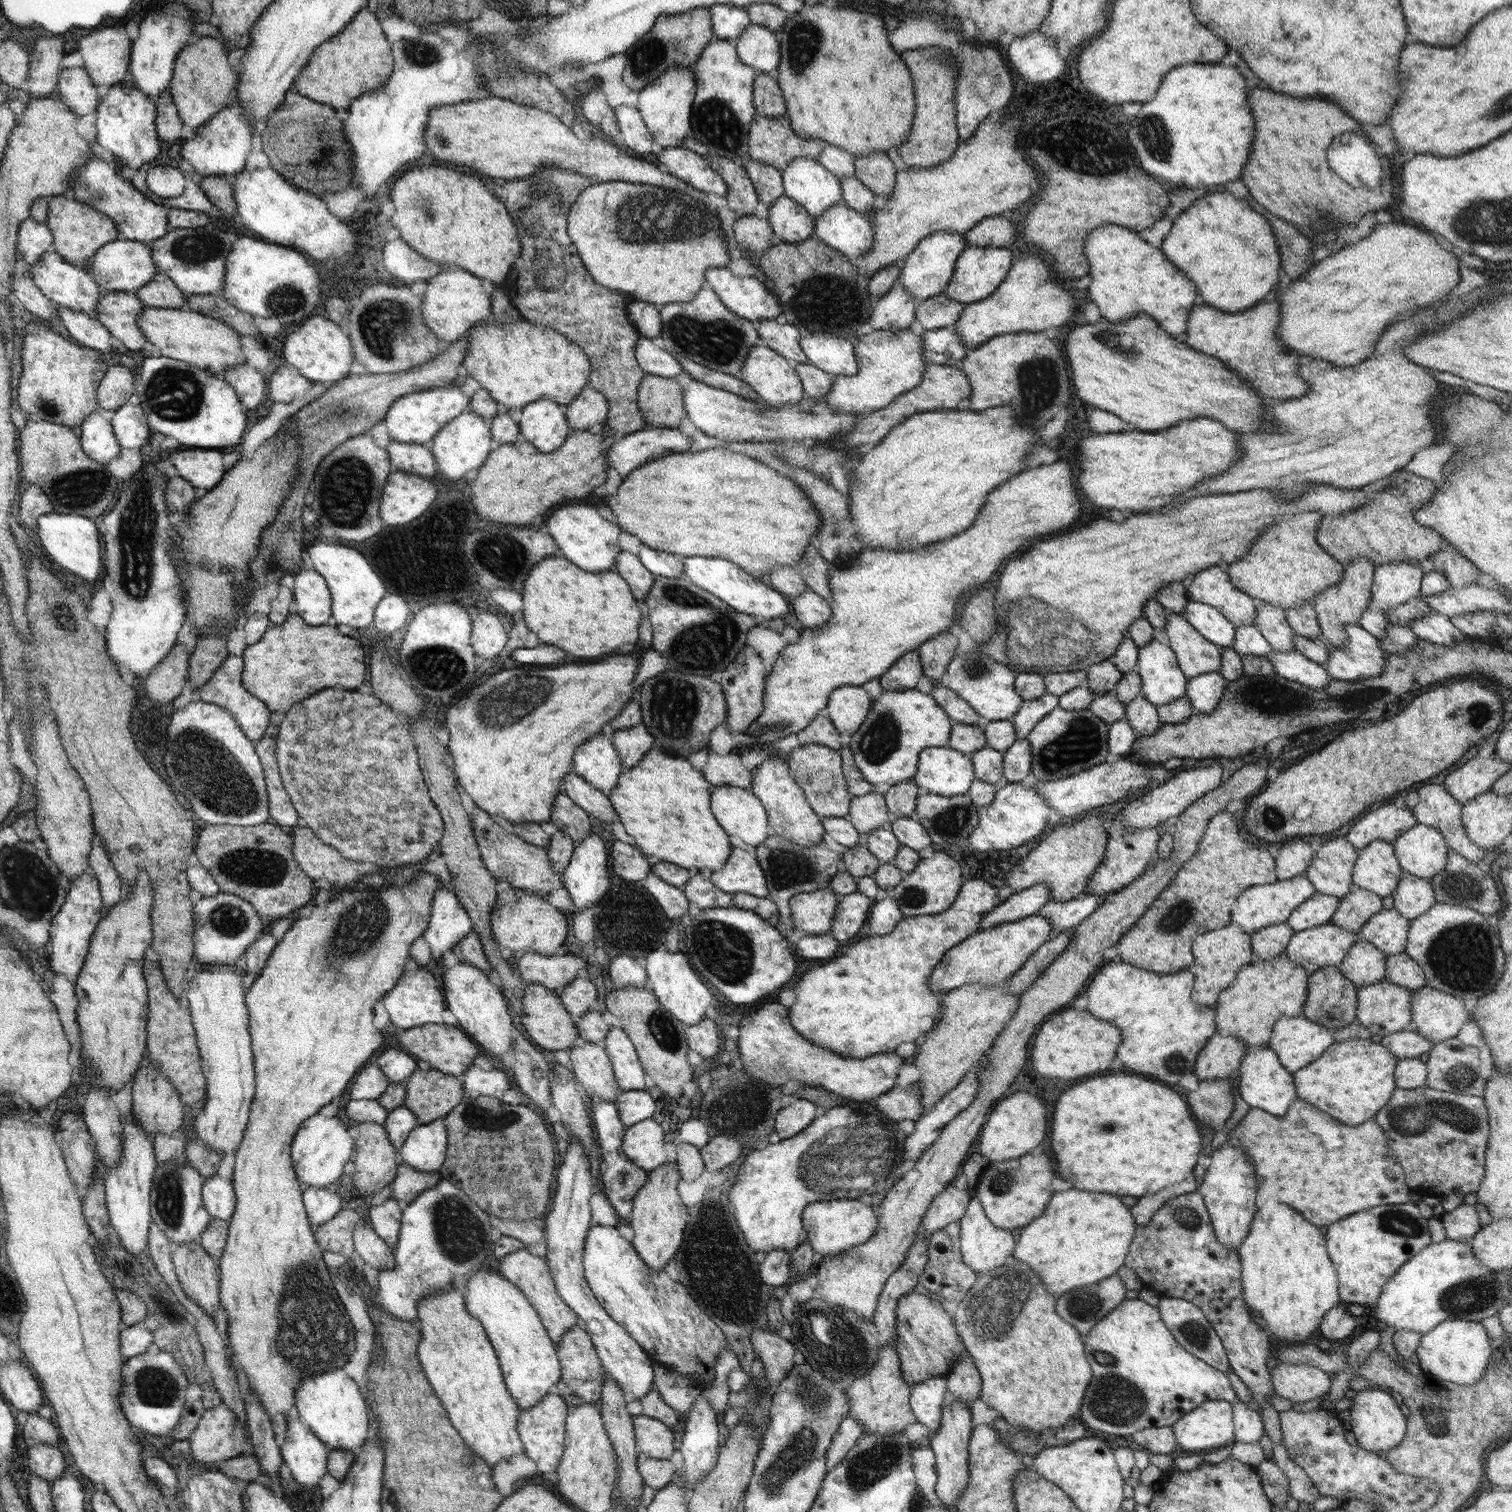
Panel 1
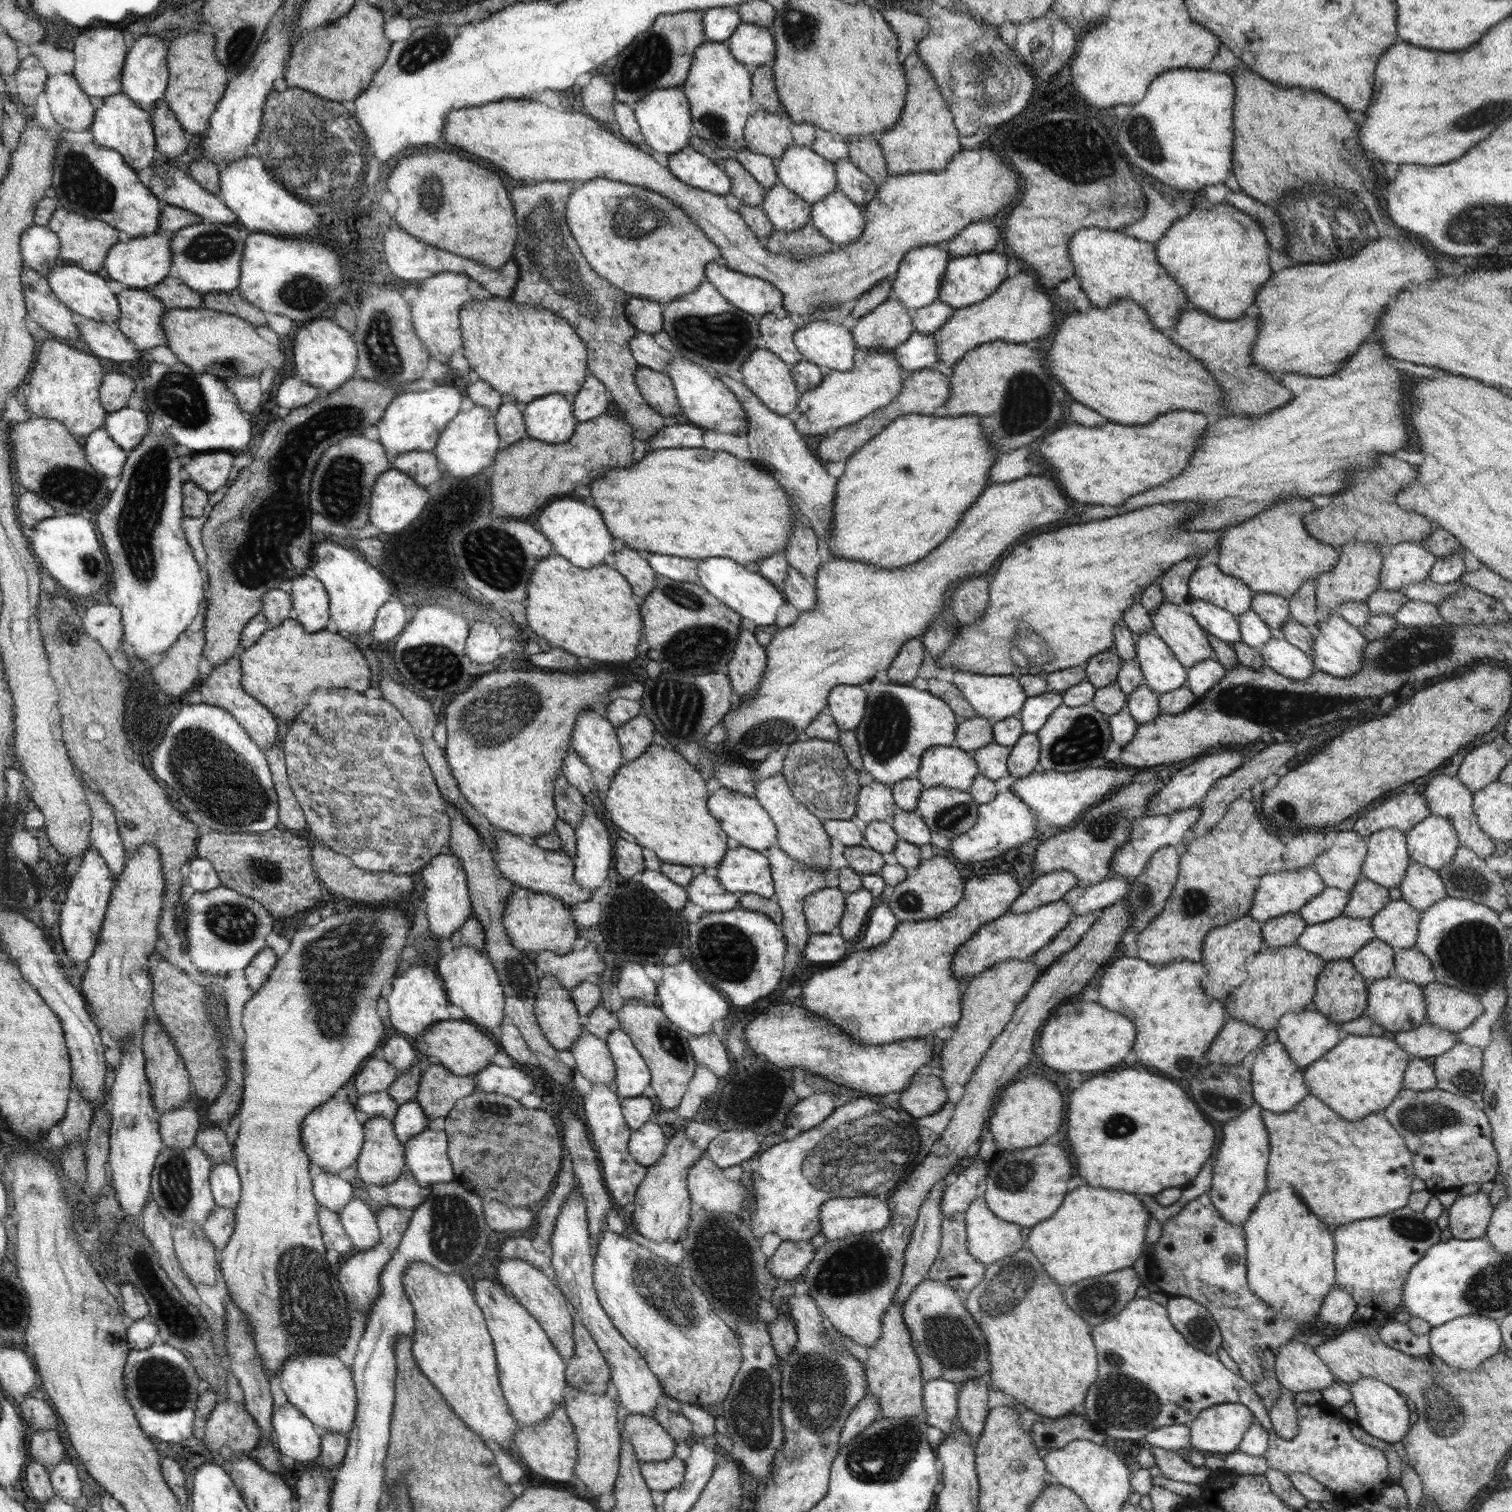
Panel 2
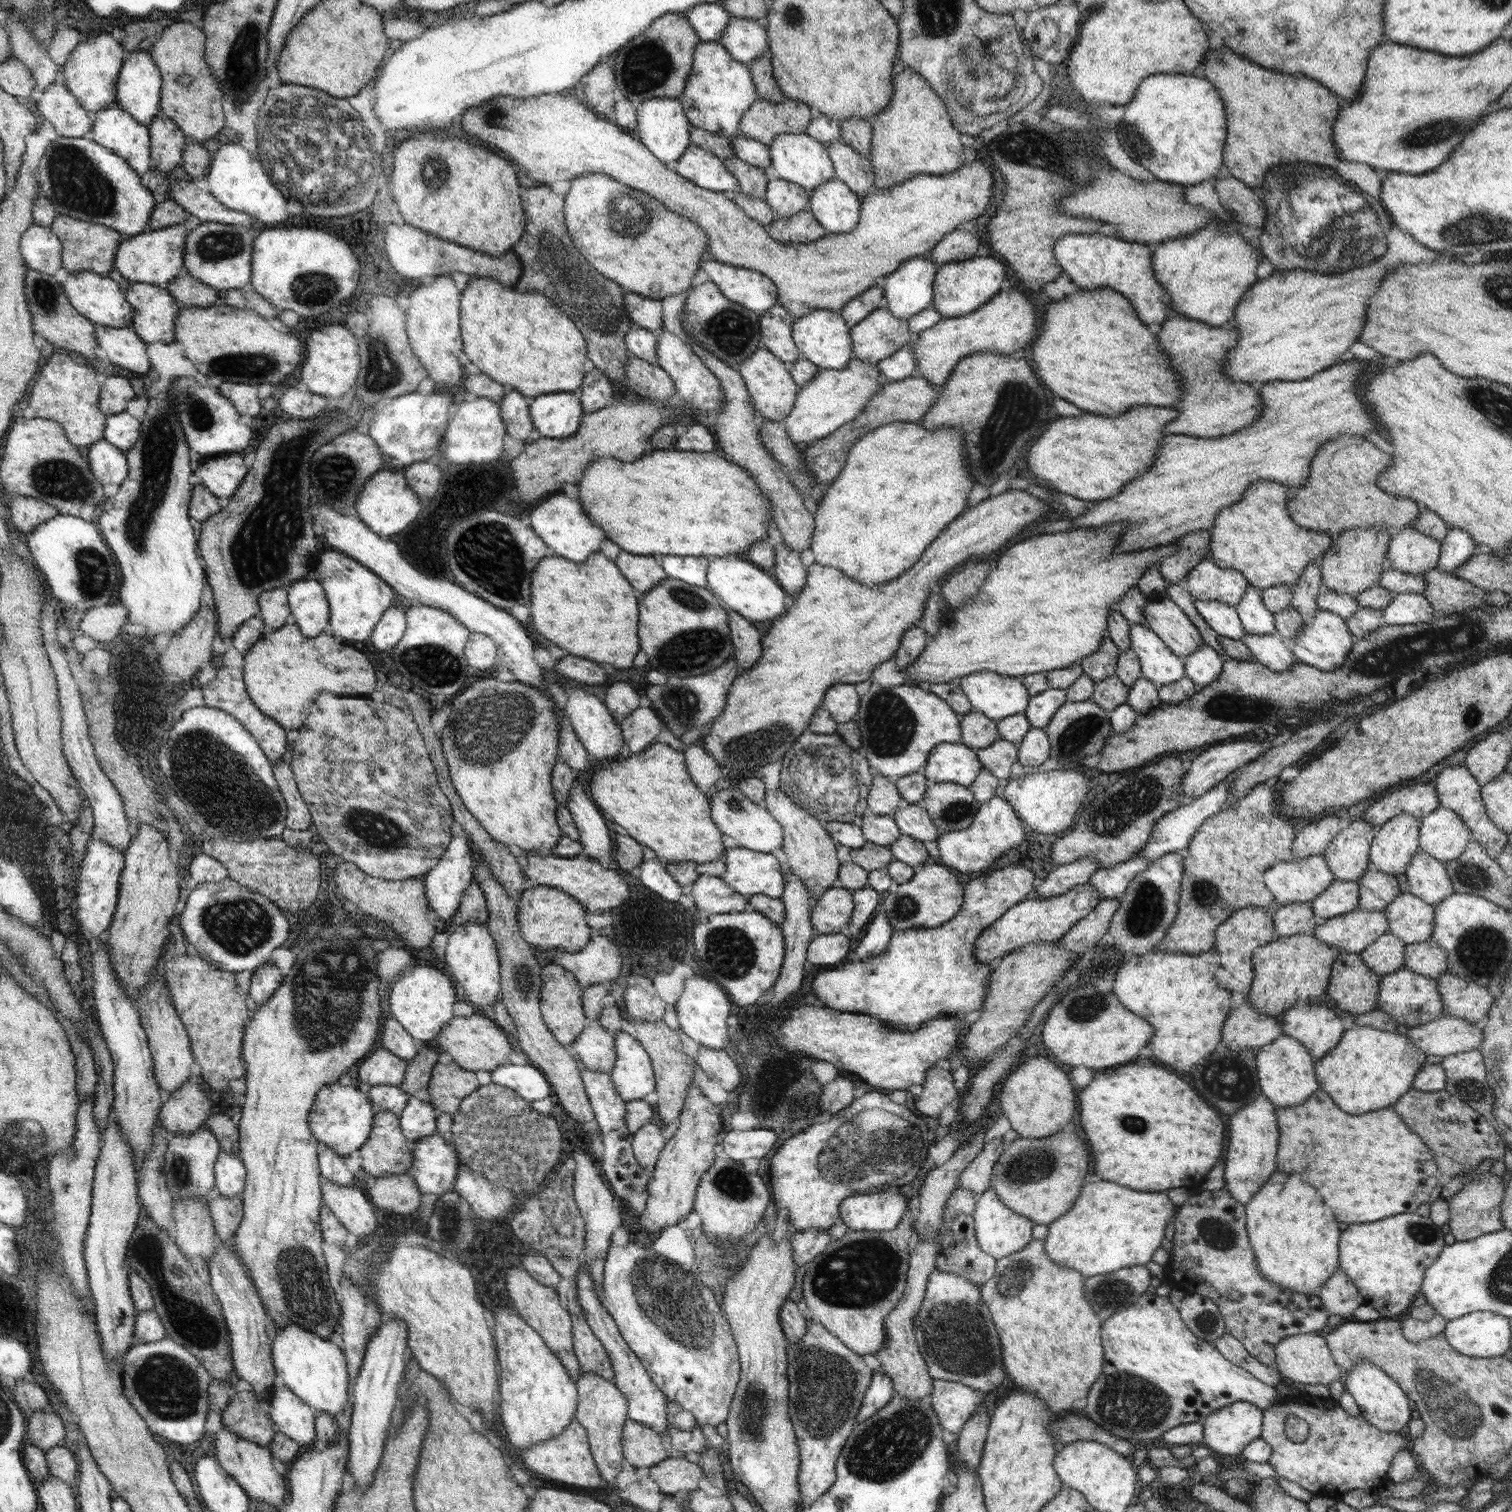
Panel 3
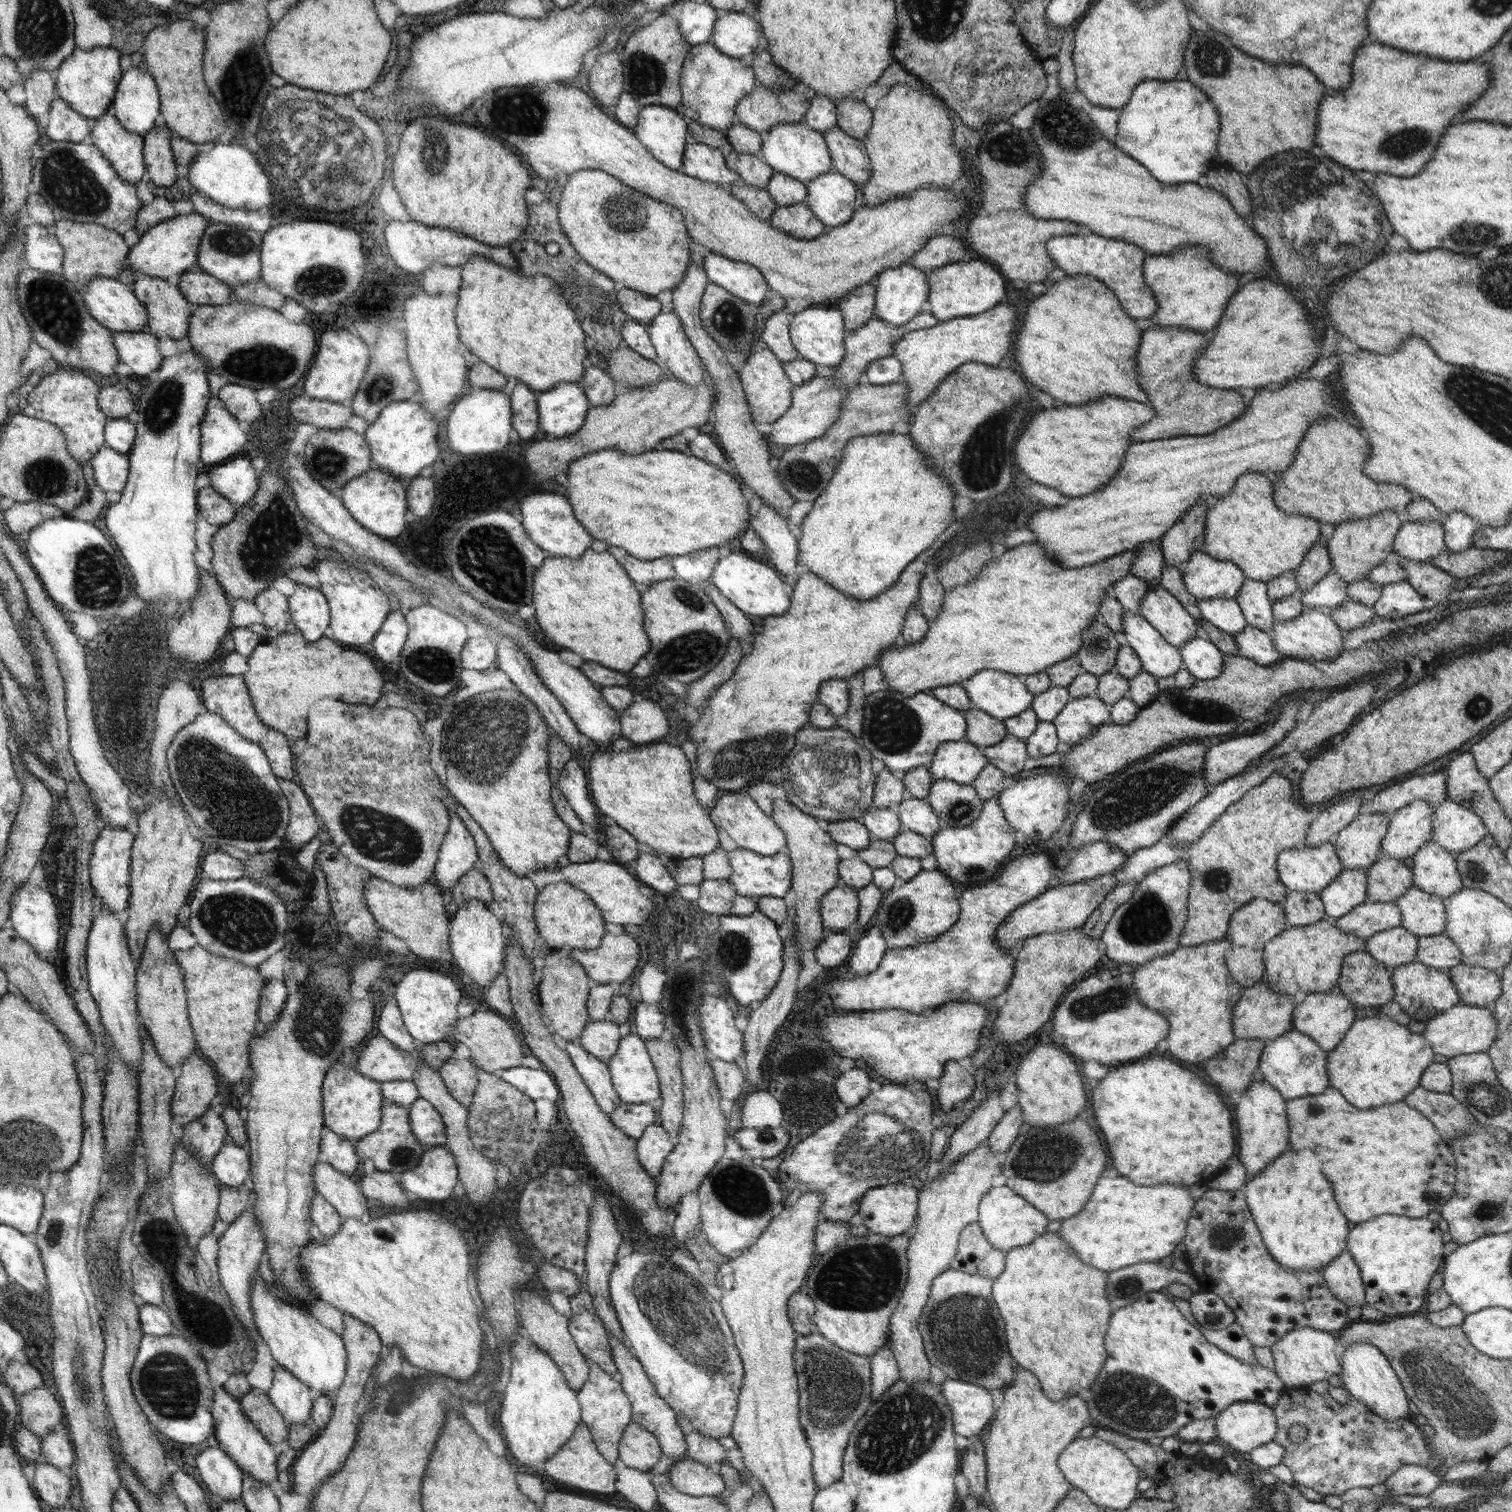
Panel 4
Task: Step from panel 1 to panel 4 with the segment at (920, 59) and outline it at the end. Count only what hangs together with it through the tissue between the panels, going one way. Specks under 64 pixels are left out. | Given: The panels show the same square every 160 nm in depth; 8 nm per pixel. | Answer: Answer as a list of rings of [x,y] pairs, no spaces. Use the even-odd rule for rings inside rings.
[[[907,84],[892,85],[891,89],[880,98],[879,105],[872,110],[873,121],[862,142],[871,160],[871,177],[861,185],[865,206],[878,206],[887,200],[909,195],[915,190],[936,185],[941,189],[951,189],[952,184],[963,176],[964,155],[955,145],[953,132],[955,124],[951,114],[926,89],[917,89]]]

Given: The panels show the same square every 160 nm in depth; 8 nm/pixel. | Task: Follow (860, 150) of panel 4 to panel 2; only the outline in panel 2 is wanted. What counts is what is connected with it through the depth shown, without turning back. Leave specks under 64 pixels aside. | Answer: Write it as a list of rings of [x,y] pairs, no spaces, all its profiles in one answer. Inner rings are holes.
[[[848,158],[835,164],[837,188],[858,205],[866,205],[877,193],[878,183],[864,174]]]

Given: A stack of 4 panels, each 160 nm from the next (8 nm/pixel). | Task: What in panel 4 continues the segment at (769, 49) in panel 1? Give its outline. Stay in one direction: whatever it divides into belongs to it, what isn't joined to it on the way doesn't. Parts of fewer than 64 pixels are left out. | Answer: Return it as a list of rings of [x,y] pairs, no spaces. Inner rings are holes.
[[[740,11],[717,18],[709,43],[732,58],[743,59],[760,44],[760,24]]]

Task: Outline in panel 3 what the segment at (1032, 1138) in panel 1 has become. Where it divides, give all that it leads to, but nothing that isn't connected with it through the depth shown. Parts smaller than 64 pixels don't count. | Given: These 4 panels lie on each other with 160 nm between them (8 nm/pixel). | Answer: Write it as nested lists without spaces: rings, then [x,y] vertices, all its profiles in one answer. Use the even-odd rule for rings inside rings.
[[[1030,1058],[1022,1066],[1016,1066],[1013,1072],[1004,1080],[1004,1085],[1000,1095],[1000,1108],[1006,1118],[1010,1121],[1011,1129],[1018,1133],[1020,1138],[1046,1138],[1057,1132],[1072,1120],[1072,1116],[1076,1114],[1076,1092],[1068,1080],[1068,1074],[1058,1068],[1057,1062],[1042,1058]]]

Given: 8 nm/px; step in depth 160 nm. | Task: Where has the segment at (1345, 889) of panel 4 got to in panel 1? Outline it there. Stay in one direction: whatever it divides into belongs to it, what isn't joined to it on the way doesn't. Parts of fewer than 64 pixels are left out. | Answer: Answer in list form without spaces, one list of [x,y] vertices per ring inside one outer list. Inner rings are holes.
[[[1317,892],[1292,911],[1287,921],[1288,925],[1295,932],[1300,932],[1328,924],[1336,912],[1339,900],[1336,896]]]

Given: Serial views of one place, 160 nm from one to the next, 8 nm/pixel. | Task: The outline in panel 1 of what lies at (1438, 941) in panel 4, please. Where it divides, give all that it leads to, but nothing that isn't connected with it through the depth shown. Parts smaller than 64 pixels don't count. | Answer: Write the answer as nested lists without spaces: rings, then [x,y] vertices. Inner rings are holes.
[[[1406,952],[1387,956],[1383,980],[1410,992],[1427,986],[1420,964],[1412,961]]]

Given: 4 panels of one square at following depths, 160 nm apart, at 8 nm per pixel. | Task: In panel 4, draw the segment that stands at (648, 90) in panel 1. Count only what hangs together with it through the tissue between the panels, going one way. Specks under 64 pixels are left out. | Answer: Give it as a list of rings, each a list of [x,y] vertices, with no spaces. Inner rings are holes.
[[[652,105],[643,106],[638,124],[633,128],[640,140],[664,166],[684,172],[683,158],[687,144],[693,142],[686,117],[681,111]]]

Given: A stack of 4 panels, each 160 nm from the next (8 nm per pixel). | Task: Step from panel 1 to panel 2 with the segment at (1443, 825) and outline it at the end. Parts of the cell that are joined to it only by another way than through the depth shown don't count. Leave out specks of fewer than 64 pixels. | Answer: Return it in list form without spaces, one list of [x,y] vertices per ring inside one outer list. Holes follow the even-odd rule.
[[[1437,775],[1428,783],[1423,795],[1430,809],[1430,815],[1447,818],[1455,828],[1459,846],[1469,848],[1474,854],[1484,859],[1493,854],[1496,843],[1480,830],[1473,811],[1473,793],[1465,788],[1457,776]]]

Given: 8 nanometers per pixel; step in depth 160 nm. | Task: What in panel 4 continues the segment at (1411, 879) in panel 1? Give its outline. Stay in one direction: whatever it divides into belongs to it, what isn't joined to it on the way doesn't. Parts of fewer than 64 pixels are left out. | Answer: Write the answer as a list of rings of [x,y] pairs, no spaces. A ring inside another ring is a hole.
[[[1428,841],[1413,856],[1413,886],[1447,899],[1464,888],[1457,869],[1456,854]]]

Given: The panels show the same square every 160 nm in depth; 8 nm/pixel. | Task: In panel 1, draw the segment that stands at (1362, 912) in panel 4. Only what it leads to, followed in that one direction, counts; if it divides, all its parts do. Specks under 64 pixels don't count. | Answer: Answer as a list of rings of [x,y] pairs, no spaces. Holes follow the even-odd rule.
[[[1328,923],[1295,932],[1285,954],[1290,961],[1311,973],[1328,966],[1338,967],[1358,940],[1358,933],[1342,931],[1342,928]]]

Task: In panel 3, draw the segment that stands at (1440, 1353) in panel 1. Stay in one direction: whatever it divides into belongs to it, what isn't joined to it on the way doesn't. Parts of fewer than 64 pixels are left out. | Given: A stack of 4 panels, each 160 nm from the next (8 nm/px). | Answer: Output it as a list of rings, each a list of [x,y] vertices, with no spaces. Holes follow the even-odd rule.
[[[1472,1312],[1448,1321],[1443,1335],[1464,1356],[1499,1357],[1510,1348],[1510,1319],[1493,1312]]]

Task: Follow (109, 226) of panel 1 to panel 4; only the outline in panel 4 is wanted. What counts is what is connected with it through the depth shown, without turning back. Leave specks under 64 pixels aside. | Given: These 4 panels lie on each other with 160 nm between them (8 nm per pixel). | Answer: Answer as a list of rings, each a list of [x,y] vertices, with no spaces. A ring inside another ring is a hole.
[[[67,220],[56,221],[52,226],[60,243],[66,250],[64,274],[24,269],[19,276],[18,295],[20,306],[32,326],[36,342],[50,350],[51,356],[63,367],[94,370],[98,374],[116,374],[114,367],[119,355],[114,343],[114,331],[98,322],[84,304],[81,290],[94,277],[116,276],[128,268],[126,254],[130,246],[115,230],[108,227]]]

